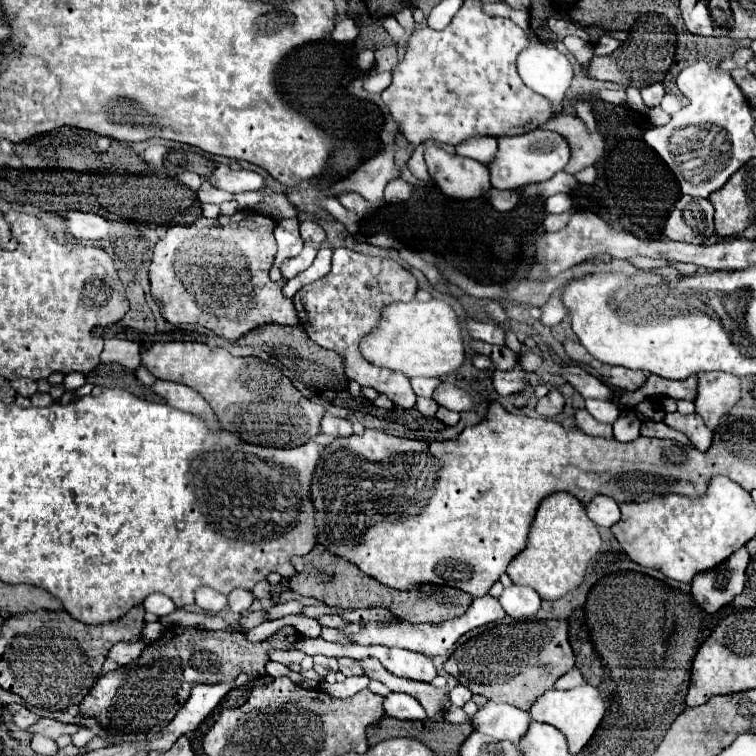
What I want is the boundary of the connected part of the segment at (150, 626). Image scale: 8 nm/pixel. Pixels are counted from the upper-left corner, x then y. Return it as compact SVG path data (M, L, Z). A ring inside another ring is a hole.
M156 621L156 623L146 623L146 627L144 627L144 631L142 631L142 639L144 639L146 643L152 643L152 641L156 641L156 639L162 637L162 631L164 631L164 625L162 625L160 621Z

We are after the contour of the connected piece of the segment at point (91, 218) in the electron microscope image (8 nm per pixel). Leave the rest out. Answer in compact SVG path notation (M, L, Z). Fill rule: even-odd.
M68 211L62 215L66 219L66 229L76 239L102 239L110 231L110 221L102 219L96 213Z

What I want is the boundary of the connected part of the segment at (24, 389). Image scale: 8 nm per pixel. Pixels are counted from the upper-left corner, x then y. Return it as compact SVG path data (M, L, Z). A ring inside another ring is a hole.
M14 379L14 381L10 381L12 383L12 387L20 393L20 395L24 395L24 397L32 397L36 391L38 391L38 387L36 387L36 383L32 381L32 379Z

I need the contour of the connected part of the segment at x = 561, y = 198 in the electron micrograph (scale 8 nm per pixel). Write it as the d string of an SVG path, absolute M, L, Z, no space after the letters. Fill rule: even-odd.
M558 193L558 195L552 195L544 201L544 211L550 213L550 215L558 215L558 213L564 213L572 209L572 201L566 193Z

